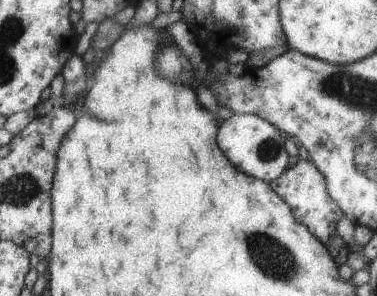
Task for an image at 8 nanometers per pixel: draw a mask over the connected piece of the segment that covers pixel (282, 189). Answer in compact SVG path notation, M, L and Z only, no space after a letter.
M300 157L292 160L287 169L270 181L271 191L278 195L294 212L294 218L302 223L322 244L327 253L331 255L335 265L343 265L349 252L348 247L335 232L335 225L341 217L347 213L337 205L337 201L331 198L331 194L325 189L322 173L307 159Z

